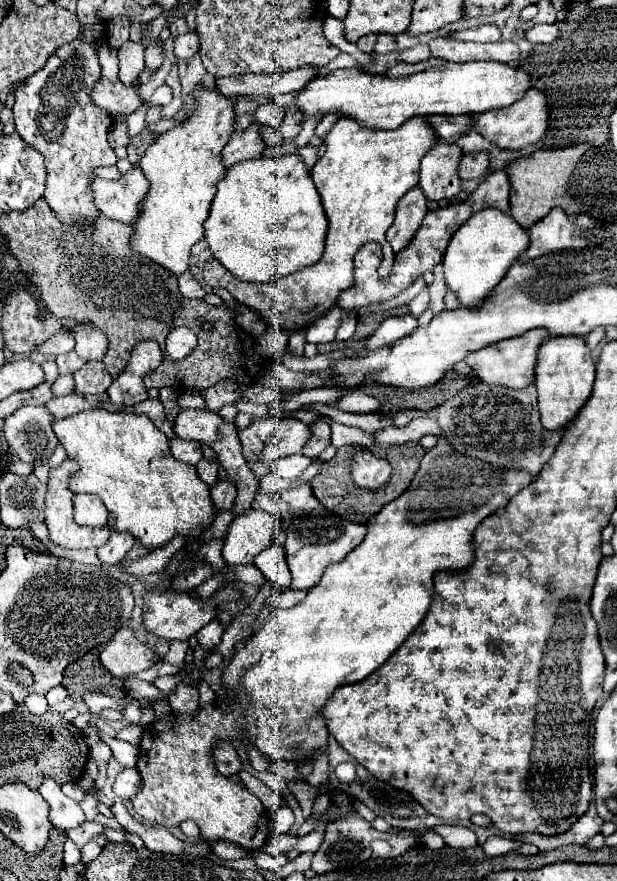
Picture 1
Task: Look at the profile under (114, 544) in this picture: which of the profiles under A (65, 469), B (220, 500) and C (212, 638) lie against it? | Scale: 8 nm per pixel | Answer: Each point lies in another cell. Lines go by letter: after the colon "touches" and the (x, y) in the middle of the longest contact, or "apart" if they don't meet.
A: touches (107, 541)
B: apart
C: apart

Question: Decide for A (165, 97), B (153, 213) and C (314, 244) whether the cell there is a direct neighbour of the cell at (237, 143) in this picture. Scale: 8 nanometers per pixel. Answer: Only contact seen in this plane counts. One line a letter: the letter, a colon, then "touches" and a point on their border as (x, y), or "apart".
A: apart
B: touches (222, 150)
C: touches (244, 160)

